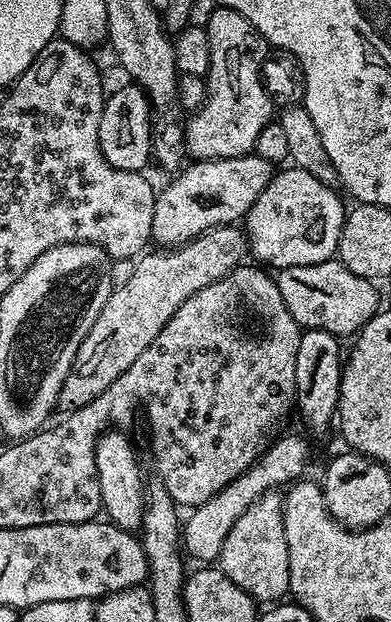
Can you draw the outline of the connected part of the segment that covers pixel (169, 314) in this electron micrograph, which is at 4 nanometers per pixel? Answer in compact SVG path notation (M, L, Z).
M233 224L214 227L185 245L172 250L150 251L134 263L131 278L127 278L125 284L117 284L110 292L99 318L95 318L87 338L83 338L75 354L73 371L61 387L59 408L62 413L79 410L99 398L99 394L110 391L131 362L159 338L159 330L171 322L175 310L179 310L191 294L222 280L244 261L241 259L248 255L248 239L244 231L237 228Z

